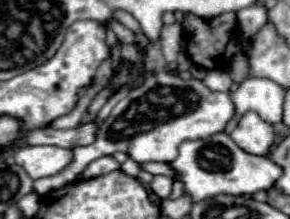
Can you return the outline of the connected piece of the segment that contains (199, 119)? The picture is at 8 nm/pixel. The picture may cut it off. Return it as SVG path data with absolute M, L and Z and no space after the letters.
M159 41L147 47L145 53L147 69L157 69L157 75L145 79L145 83L127 97L123 97L111 111L111 115L99 125L97 139L91 145L75 147L75 159L61 173L35 181L35 193L47 195L53 189L61 189L77 179L77 171L83 171L91 161L113 155L117 151L127 153L139 165L155 161L155 163L171 163L177 157L177 147L187 139L203 139L213 133L225 129L227 121L233 117L233 103L229 93L211 91L203 81L197 79L181 79L175 75L167 75L163 67L163 55L159 49Z

